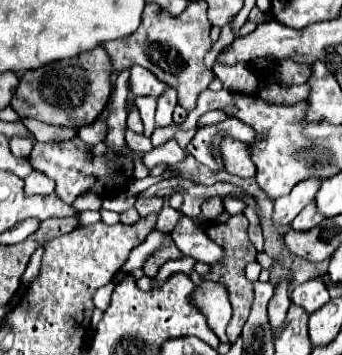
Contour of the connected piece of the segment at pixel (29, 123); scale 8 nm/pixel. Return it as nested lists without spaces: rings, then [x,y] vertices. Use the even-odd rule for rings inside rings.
[[[21,117],[21,123],[35,133],[35,137],[39,141],[67,141],[67,139],[73,139],[77,135],[77,129],[71,129],[71,127],[51,127],[51,125],[45,125],[37,119],[31,119],[31,117]]]

